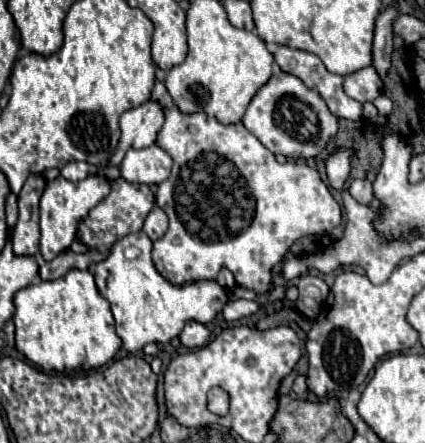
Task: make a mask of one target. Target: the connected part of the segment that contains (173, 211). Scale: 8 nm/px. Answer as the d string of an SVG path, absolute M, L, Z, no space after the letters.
M175 104L173 106L165 106L163 108L165 112L165 122L157 134L157 146L161 146L171 158L173 158L173 170L171 170L171 176L159 184L159 190L157 190L157 204L167 212L169 216L169 230L163 238L159 238L155 244L153 244L153 262L157 266L157 270L169 280L169 282L175 282L175 284L183 284L183 282L195 282L199 278L217 278L221 266L227 266L233 274L235 274L235 280L239 286L243 288L249 288L249 290L255 290L257 294L263 294L271 288L271 268L275 264L279 264L283 260L283 256L289 252L291 244L307 234L319 234L319 232L329 232L333 230L335 226L339 226L341 222L341 208L339 204L335 202L335 198L331 196L329 188L325 186L325 182L321 180L319 172L307 164L297 164L297 162L285 162L285 164L279 164L275 160L275 156L241 124L221 124L217 118L211 118L207 116L205 112L193 112L193 114L185 114L181 112Z

